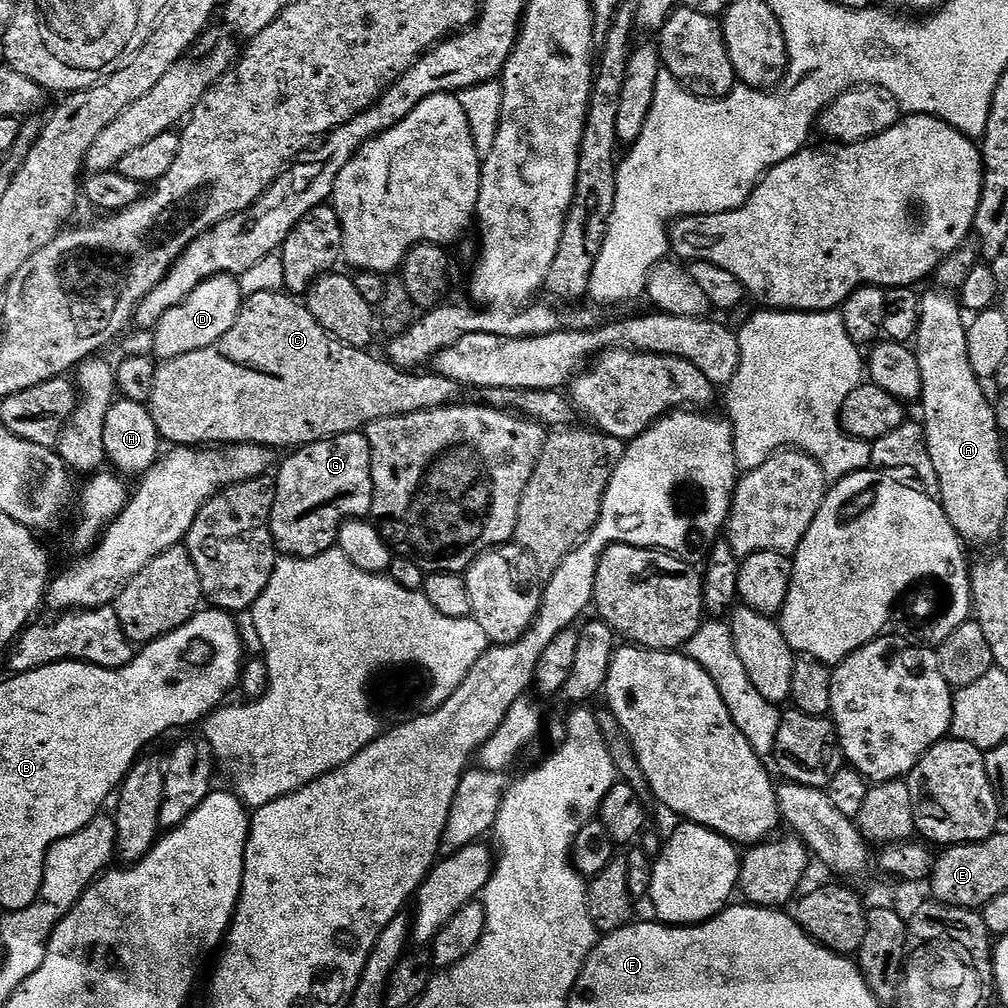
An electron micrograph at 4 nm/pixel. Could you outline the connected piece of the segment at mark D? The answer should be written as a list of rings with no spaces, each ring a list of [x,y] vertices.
[[[215,276],[202,282],[194,290],[190,290],[190,294],[186,294],[186,298],[178,302],[178,306],[170,306],[170,310],[166,310],[162,318],[158,318],[155,328],[151,329],[153,334],[151,355],[157,361],[163,362],[182,358],[182,354],[194,354],[194,350],[206,350],[206,346],[214,346],[214,342],[218,342],[218,338],[222,338],[222,334],[226,334],[230,326],[234,326],[245,299],[246,297],[240,293],[240,281],[235,276]]]

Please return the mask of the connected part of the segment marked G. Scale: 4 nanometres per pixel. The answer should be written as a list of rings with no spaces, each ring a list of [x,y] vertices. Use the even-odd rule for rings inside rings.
[[[363,431],[347,432],[319,440],[297,448],[280,464],[280,473],[275,473],[276,493],[274,510],[270,514],[272,541],[276,543],[277,553],[288,558],[305,560],[336,548],[340,528],[349,518],[364,518],[372,511],[372,451],[367,435]]]

